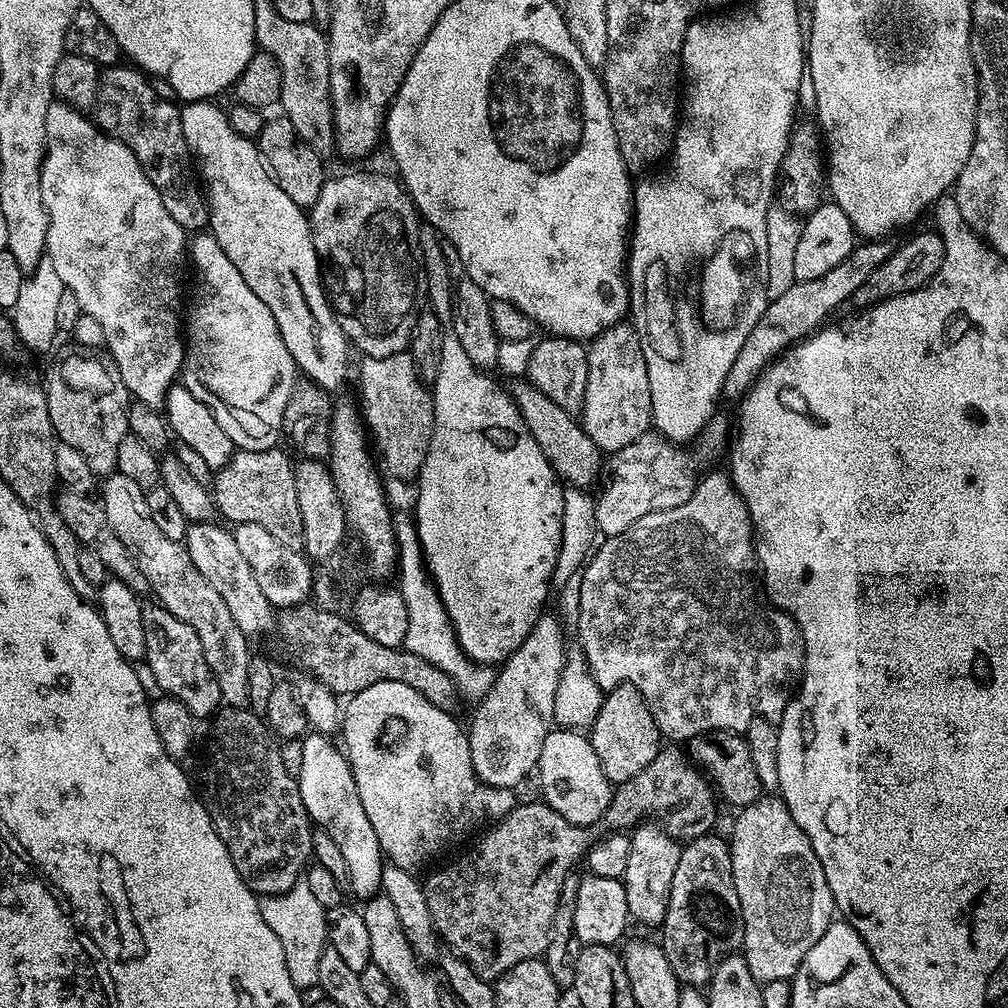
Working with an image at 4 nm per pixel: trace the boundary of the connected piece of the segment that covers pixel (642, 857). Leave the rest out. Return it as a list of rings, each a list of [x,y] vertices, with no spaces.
[[[645,822],[631,833],[630,858],[622,877],[626,890],[628,915],[640,924],[663,925],[670,902],[670,882],[674,882],[674,869],[678,866],[681,845],[675,836],[652,822]]]

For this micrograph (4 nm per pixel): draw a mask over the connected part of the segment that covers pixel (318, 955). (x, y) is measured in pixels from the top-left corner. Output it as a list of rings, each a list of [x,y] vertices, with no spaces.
[[[298,882],[290,890],[277,896],[265,896],[260,900],[262,918],[266,918],[266,926],[278,934],[278,942],[282,942],[282,950],[286,954],[286,970],[290,970],[290,982],[301,990],[315,989],[318,985],[318,962],[322,959],[328,943],[328,913],[314,898],[310,886],[306,882]]]

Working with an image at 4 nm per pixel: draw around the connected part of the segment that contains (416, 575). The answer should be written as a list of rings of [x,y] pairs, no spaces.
[[[387,477],[384,482],[384,494],[391,509],[391,526],[396,553],[396,587],[402,595],[406,607],[406,636],[402,647],[408,653],[416,654],[442,670],[457,688],[457,693],[475,706],[484,700],[486,694],[496,681],[497,669],[493,665],[475,665],[468,659],[456,640],[444,604],[436,592],[427,567],[423,561],[423,552],[417,534],[415,511],[417,502],[416,487],[411,481]]]

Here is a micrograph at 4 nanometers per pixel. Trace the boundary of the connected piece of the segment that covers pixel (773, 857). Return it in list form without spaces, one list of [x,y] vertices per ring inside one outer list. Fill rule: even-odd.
[[[761,795],[735,815],[730,847],[734,890],[742,902],[744,961],[761,986],[775,980],[791,981],[806,950],[826,934],[837,915],[826,870],[779,795]]]

